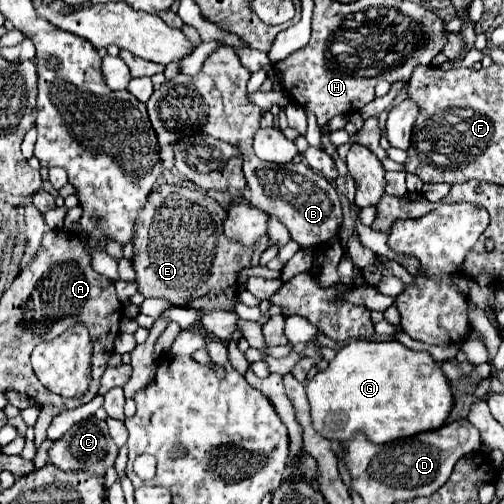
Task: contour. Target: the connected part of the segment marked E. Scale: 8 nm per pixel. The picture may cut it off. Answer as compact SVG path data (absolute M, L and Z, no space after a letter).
M165 184L165 186L159 186L155 192L151 192L135 222L133 268L137 272L139 292L145 298L163 298L171 302L173 306L195 308L201 314L207 314L213 310L235 310L235 304L239 302L237 274L243 268L251 268L259 264L261 254L269 248L269 234L261 236L255 246L243 246L241 242L225 236L223 232L225 218L227 218L227 212L201 190Z

